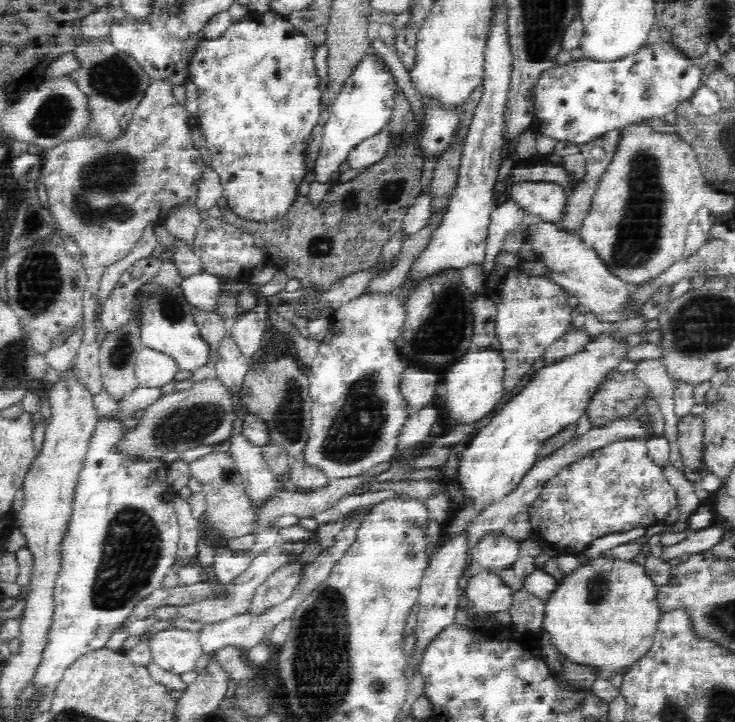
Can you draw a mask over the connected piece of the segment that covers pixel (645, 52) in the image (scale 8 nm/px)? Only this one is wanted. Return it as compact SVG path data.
M654 41L650 44L645 44L640 50L637 50L634 54L626 56L622 60L617 60L616 62L596 62L594 60L588 60L582 58L580 60L573 60L564 65L556 65L548 70L545 70L540 75L540 78L536 84L535 91L535 113L537 116L536 130L544 136L549 136L557 141L570 141L574 144L588 144L600 136L608 134L614 130L624 130L632 126L632 124L640 124L649 120L662 120L666 114L674 114L677 111L678 106L682 102L690 101L694 92L702 86L702 67L698 63L699 59L690 58L678 45L670 43L670 41Z

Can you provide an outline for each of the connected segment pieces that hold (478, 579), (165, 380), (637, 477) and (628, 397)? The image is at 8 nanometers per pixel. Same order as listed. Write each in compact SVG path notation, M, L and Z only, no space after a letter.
M478 572L468 579L465 597L470 607L478 613L508 611L513 590L504 583L499 573Z
M143 348L135 358L138 387L161 388L172 382L178 371L174 360L150 348Z
M634 437L618 440L587 455L562 468L556 476L550 477L550 480L543 484L536 500L529 505L528 521L532 532L542 542L550 545L558 555L577 555L602 536L630 532L630 529L661 523L668 516L668 512L677 506L676 491L668 483L664 469L650 458L646 441Z
M612 369L590 397L586 410L588 420L591 424L603 425L616 417L630 414L638 404L644 404L648 392L648 386L634 376L632 370L622 373Z

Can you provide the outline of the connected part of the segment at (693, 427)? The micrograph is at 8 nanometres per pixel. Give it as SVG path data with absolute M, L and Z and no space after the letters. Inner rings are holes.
M684 416L678 420L677 443L684 466L694 472L703 468L703 420L701 416Z

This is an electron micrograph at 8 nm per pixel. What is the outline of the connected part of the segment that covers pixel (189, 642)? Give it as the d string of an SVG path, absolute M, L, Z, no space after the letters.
M176 627L153 633L148 643L153 662L162 670L180 676L194 671L196 662L205 654L195 632Z

